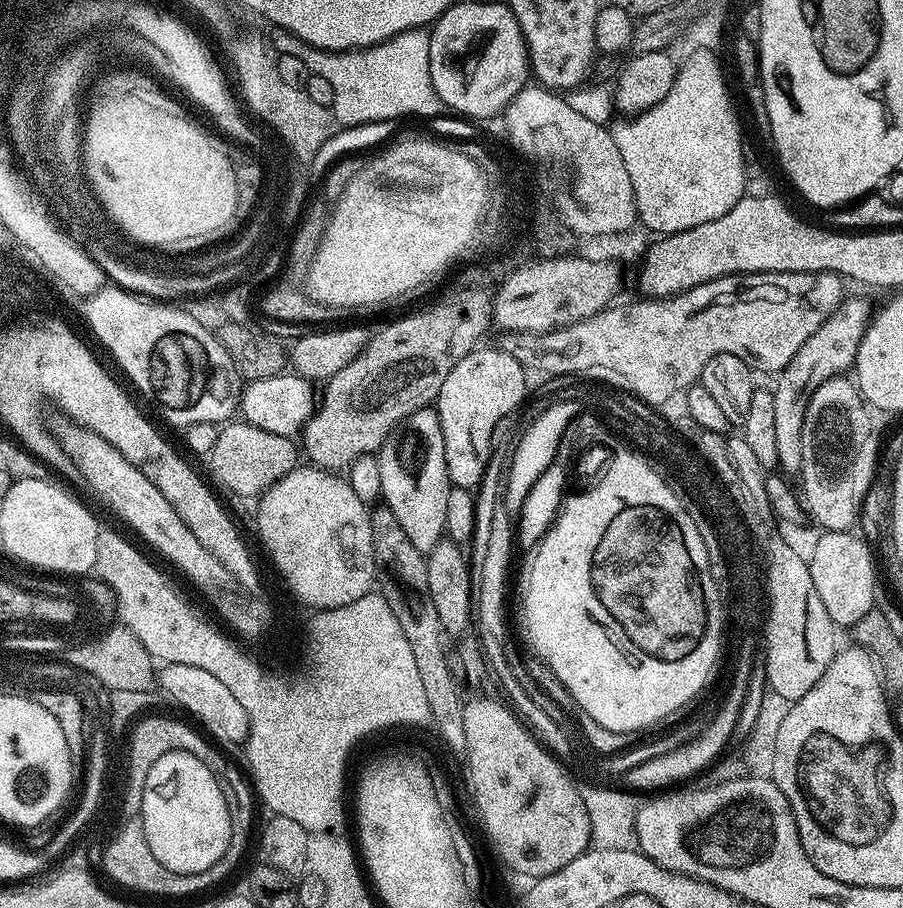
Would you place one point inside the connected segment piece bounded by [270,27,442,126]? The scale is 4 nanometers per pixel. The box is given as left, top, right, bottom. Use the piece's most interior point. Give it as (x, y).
(391, 79)

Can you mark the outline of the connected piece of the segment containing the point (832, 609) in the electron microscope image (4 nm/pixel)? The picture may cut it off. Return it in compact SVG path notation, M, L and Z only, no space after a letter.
M824 530L819 534L821 536L817 538L816 545L812 548L812 556L807 557L810 578L814 578L814 590L818 590L818 598L822 598L822 606L826 606L826 614L830 614L833 624L856 625L878 604L876 564L872 561L873 549L852 530L846 532Z

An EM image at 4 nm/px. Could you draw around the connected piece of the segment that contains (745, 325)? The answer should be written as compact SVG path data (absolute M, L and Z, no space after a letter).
M749 272L738 276L720 276L717 280L699 284L691 288L690 291L680 292L676 296L639 298L640 300L626 305L625 308L609 306L603 312L587 316L585 320L568 324L565 328L554 328L551 332L543 334L504 334L499 337L501 340L498 341L498 344L501 349L511 352L521 362L534 360L533 362L537 362L537 365L541 365L543 368L551 368L557 371L568 371L570 368L588 369L589 366L592 366L595 370L616 368L616 372L624 372L624 376L628 376L628 384L632 384L631 395L636 400L648 406L649 404L664 404L671 396L678 395L680 391L681 395L697 383L706 362L710 362L710 358L714 358L714 354L734 354L738 358L742 358L747 364L752 365L757 373L780 373L790 362L790 358L794 358L794 354L798 354L798 350L802 350L802 342L806 342L806 338L810 338L810 334L814 334L814 330L818 330L818 326L822 326L822 322L826 322L826 318L830 318L834 309L846 299L843 283L845 284L845 281L835 272Z

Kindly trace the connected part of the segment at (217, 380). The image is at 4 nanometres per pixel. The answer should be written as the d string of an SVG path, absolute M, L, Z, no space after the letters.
M105 286L83 301L84 320L92 332L108 347L120 368L136 383L140 392L153 396L164 407L164 416L180 430L194 422L220 426L231 421L240 407L242 377L237 366L219 340L217 333L192 318L184 306L172 302L153 302L117 286Z

